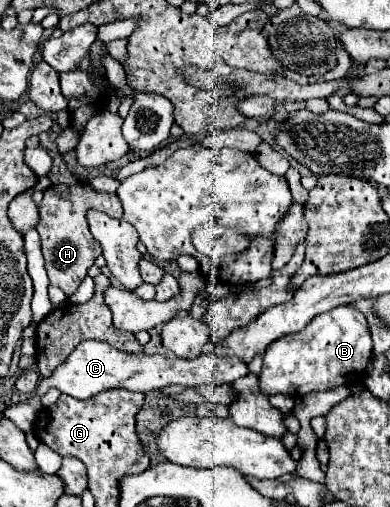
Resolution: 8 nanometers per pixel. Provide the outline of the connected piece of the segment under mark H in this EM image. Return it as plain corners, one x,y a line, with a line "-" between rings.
51,185
43,193
43,203
39,207
41,221
37,231
41,235
41,247
45,257
45,269
49,275
49,283
59,287
67,297
77,291
81,281
87,275
87,269
93,265
95,257
101,253
99,243
93,239
87,225
87,211
99,209
111,217
121,217
123,207
117,195
107,195
93,191
87,185

